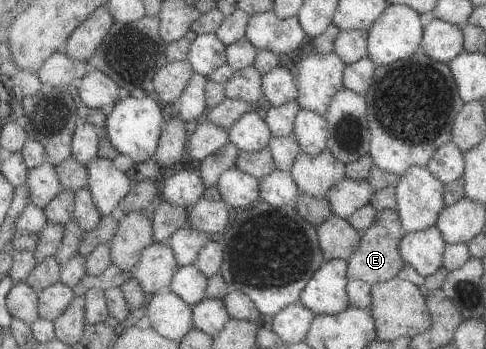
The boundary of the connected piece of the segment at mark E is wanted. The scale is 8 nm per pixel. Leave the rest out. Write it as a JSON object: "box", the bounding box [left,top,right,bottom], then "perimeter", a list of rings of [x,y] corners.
{"box":[345,210,405,285],"perimeter":[[[382,210],[375,213],[370,227],[359,232],[358,247],[346,260],[345,277],[347,280],[362,280],[372,285],[376,282],[388,281],[396,276],[404,265],[398,253],[398,241],[404,237],[405,231],[400,225],[396,210]]]}

